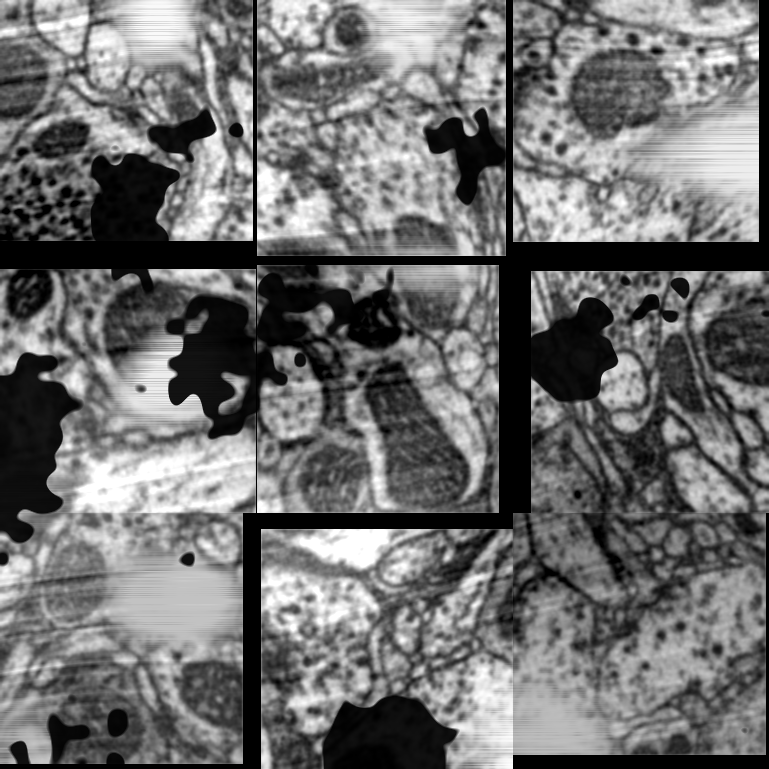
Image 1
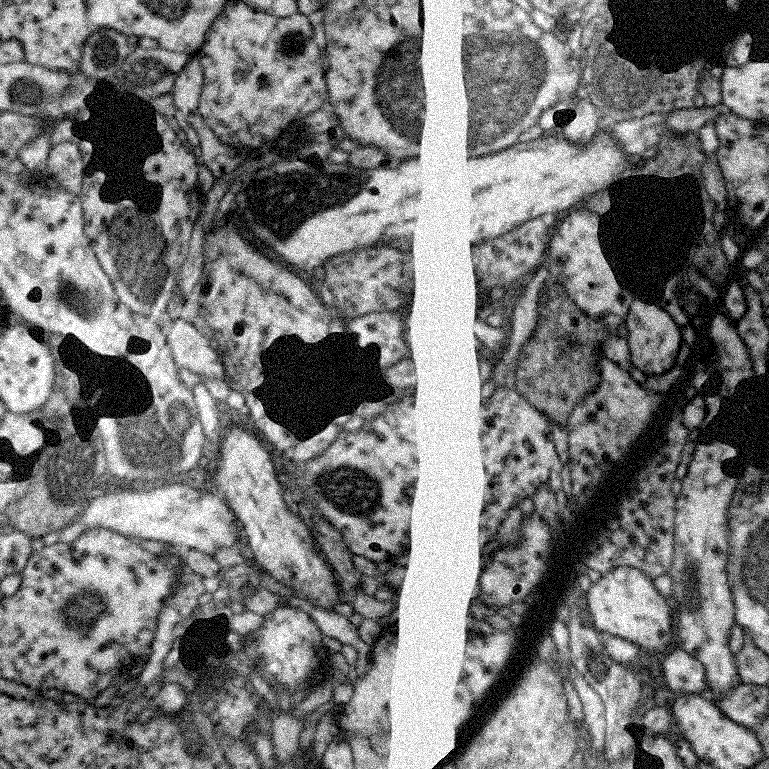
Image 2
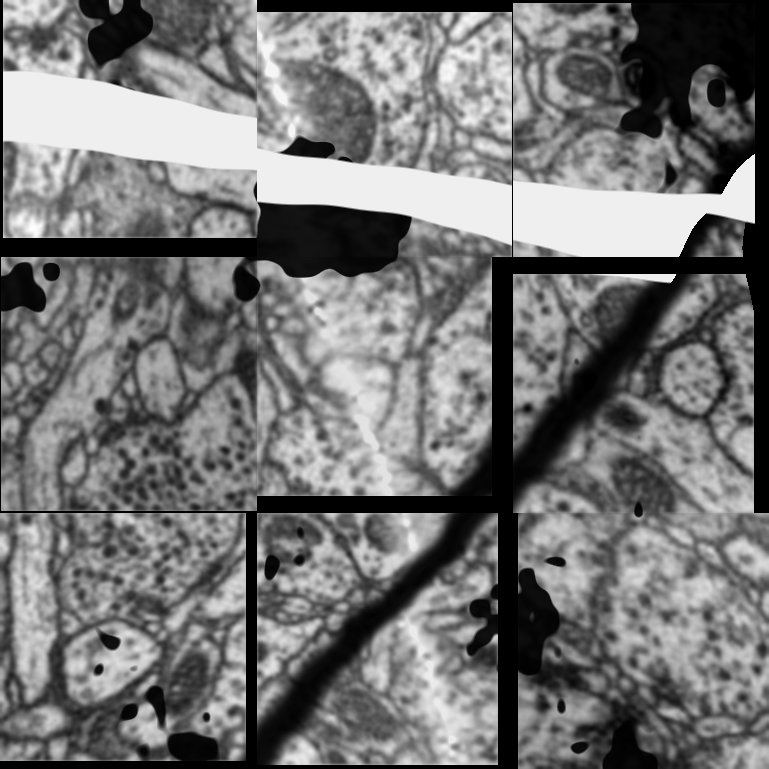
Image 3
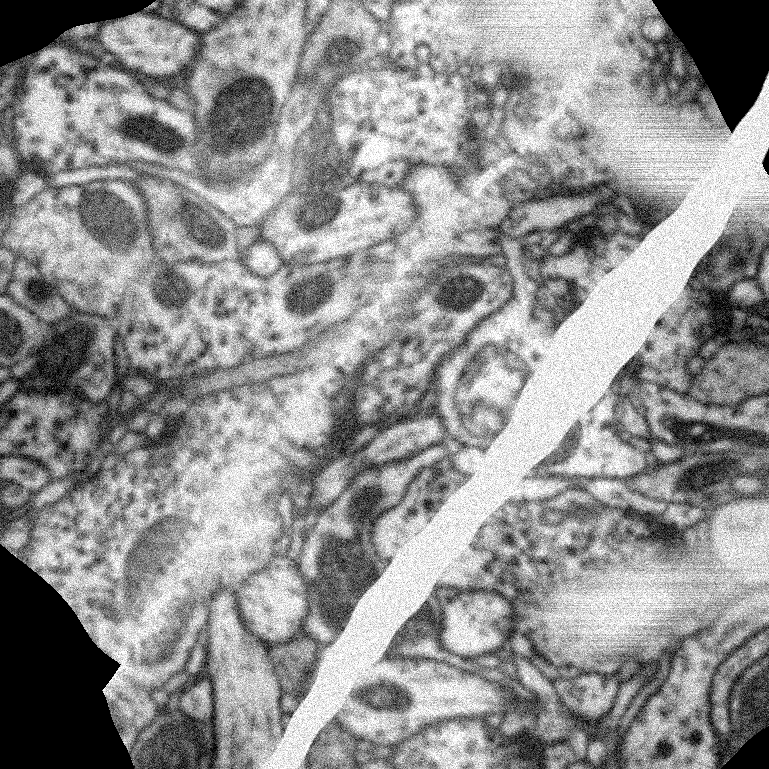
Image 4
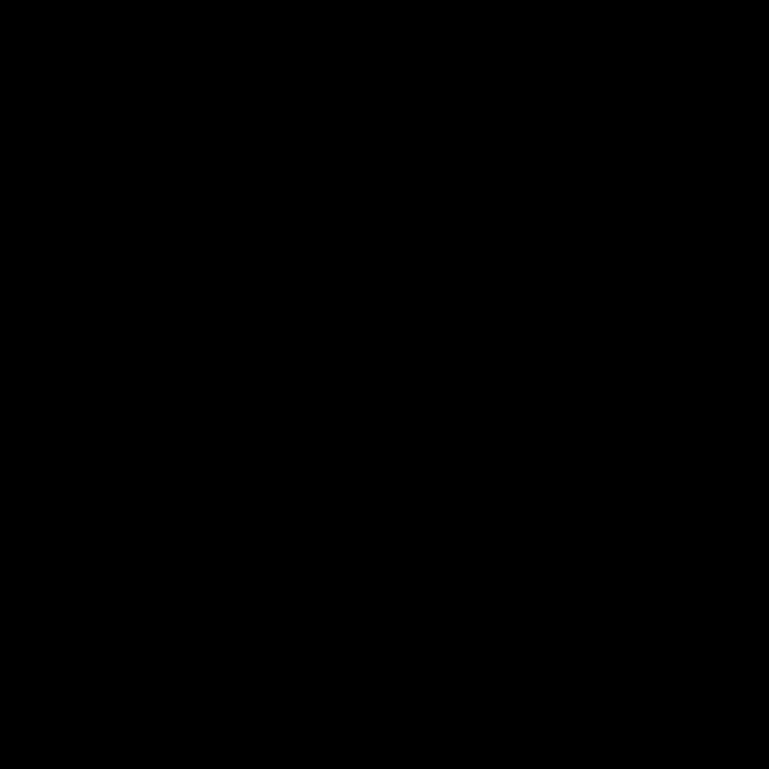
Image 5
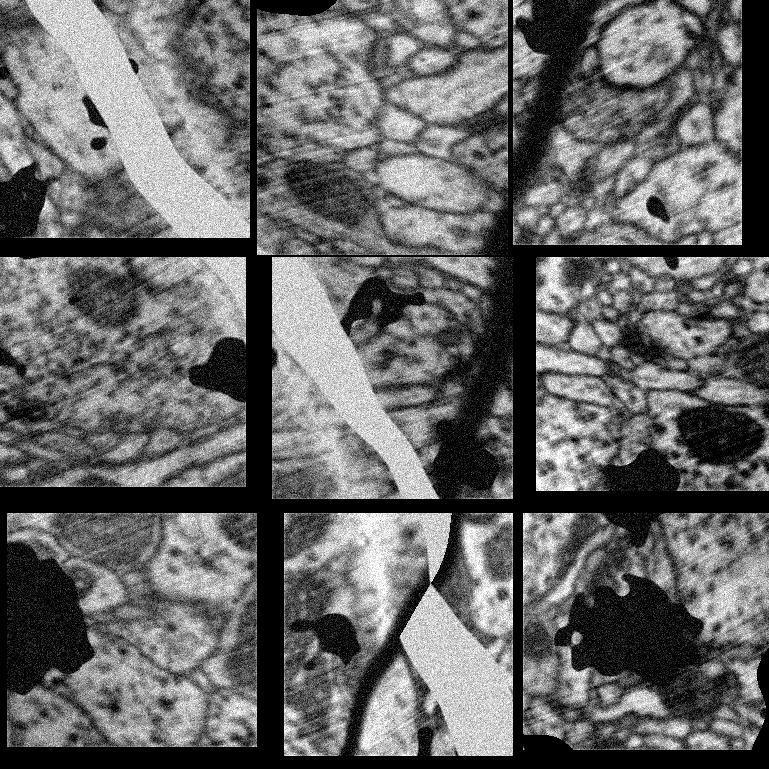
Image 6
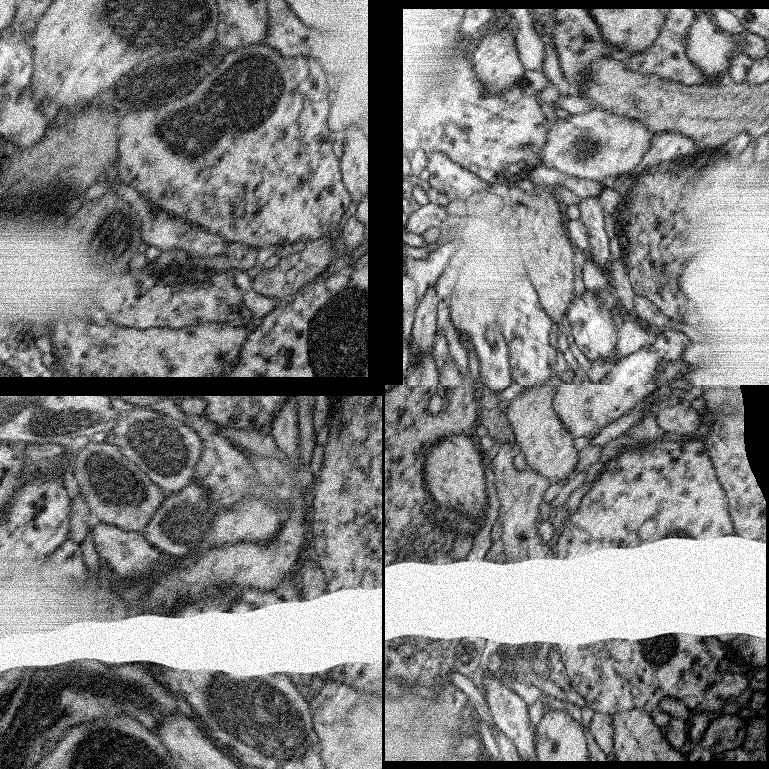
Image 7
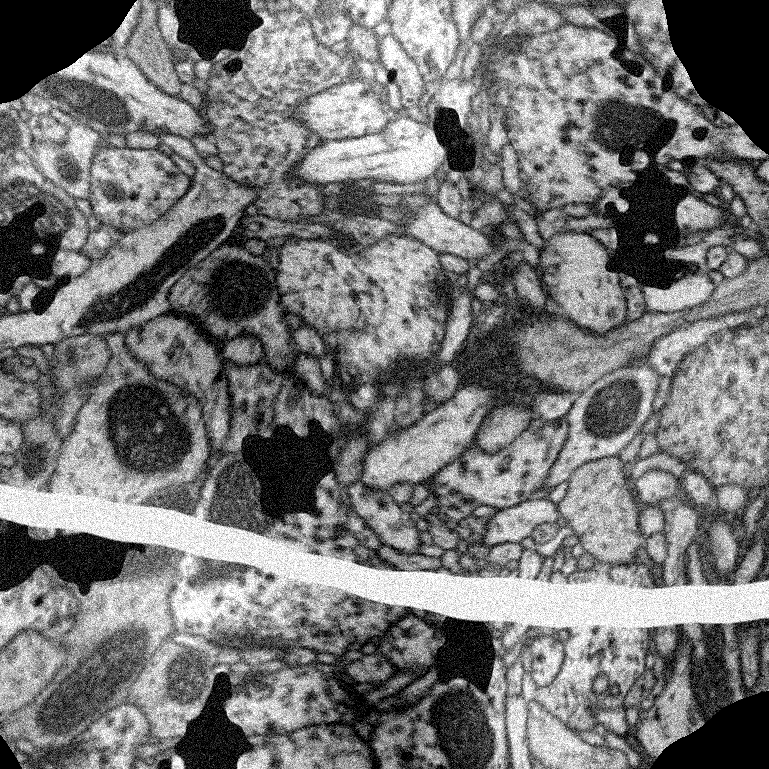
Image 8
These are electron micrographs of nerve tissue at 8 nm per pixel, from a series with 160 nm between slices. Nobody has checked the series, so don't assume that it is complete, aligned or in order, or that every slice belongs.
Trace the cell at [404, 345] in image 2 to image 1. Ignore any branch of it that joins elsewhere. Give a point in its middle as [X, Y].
[406, 630]

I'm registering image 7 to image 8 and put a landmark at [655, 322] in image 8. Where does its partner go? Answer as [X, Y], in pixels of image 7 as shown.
[674, 96]

